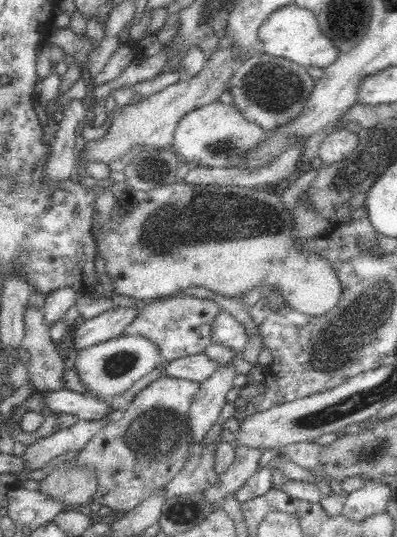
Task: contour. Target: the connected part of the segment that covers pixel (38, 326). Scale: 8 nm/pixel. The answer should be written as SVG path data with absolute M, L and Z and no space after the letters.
M26 306L24 312L24 339L22 347L31 354L28 379L34 391L63 389L65 362L54 347L49 326L45 322L45 309Z

